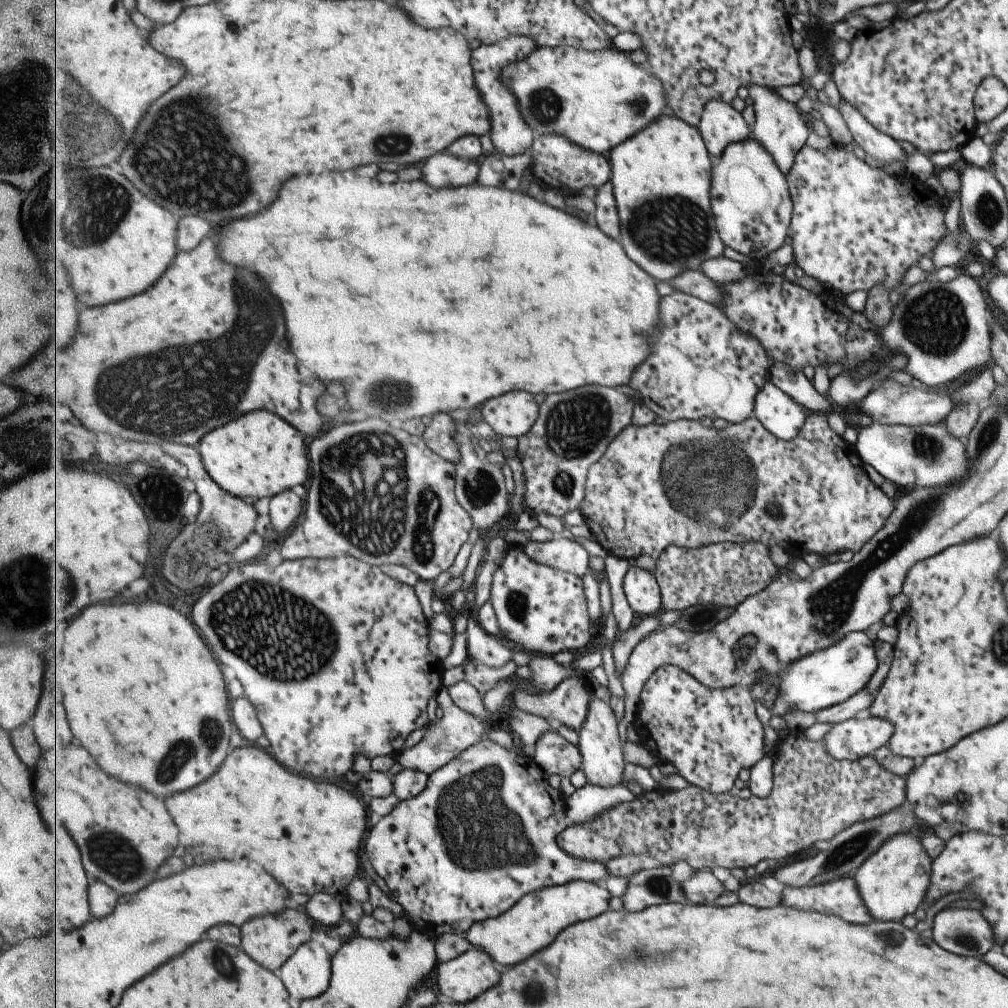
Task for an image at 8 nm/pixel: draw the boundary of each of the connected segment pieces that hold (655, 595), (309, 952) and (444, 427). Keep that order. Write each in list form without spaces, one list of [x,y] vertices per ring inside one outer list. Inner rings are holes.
[[[631,565],[624,578],[624,590],[637,614],[656,616],[664,610],[660,581],[655,574]]]
[[[313,940],[300,946],[277,972],[295,1004],[325,994],[330,988],[332,974],[332,955],[323,944]]]
[[[439,412],[431,420],[423,433],[427,446],[441,458],[445,458],[449,462],[457,462],[461,456],[461,450],[453,439],[453,435],[459,433],[456,431],[456,424],[459,420],[455,420],[447,412]]]

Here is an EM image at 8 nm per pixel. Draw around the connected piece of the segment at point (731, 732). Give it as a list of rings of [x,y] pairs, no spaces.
[[[666,664],[664,667],[659,668],[648,682],[645,683],[643,687],[643,692],[641,693],[641,700],[639,703],[639,716],[634,720],[633,726],[637,731],[639,740],[647,749],[654,753],[658,758],[660,763],[672,764],[676,769],[677,773],[682,776],[691,785],[698,786],[699,788],[705,788],[713,794],[729,793],[734,791],[735,780],[739,776],[741,770],[753,770],[755,764],[759,764],[763,758],[765,758],[765,744],[763,744],[763,724],[761,720],[757,718],[757,704],[755,704],[755,699],[758,696],[752,690],[747,687],[735,686],[735,688],[726,688],[725,690],[712,689],[705,684],[701,684],[700,680],[697,680],[696,676],[691,676],[689,672],[685,672],[685,669],[679,668],[675,665]]]

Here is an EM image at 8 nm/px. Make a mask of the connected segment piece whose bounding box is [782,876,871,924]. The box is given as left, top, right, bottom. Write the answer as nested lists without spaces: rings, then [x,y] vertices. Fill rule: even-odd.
[[[851,876],[805,888],[786,886],[782,894],[785,906],[841,916],[841,920],[849,920],[849,924],[871,922],[869,910],[865,908],[856,881]]]

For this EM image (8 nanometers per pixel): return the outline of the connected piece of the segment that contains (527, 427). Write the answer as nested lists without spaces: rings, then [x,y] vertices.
[[[511,392],[487,399],[476,414],[497,435],[519,439],[531,432],[539,419],[540,406],[529,392]]]

